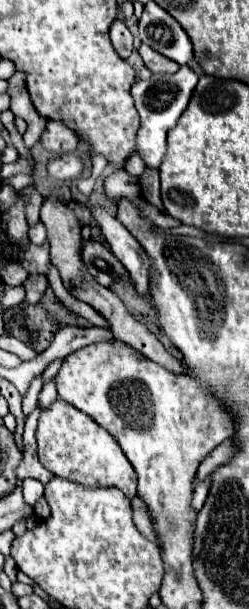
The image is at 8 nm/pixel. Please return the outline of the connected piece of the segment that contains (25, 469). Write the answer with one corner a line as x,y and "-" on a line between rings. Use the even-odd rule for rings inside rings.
40,406
26,418
26,428
24,428
24,460
22,464
18,466
16,470
16,476
20,480
26,480
26,478
36,478
40,480
42,484
46,484
48,480
54,478
52,472
48,472
40,460
38,460
38,452
36,452
36,438
34,438
34,432
36,432
36,424
38,424
38,418
40,418

